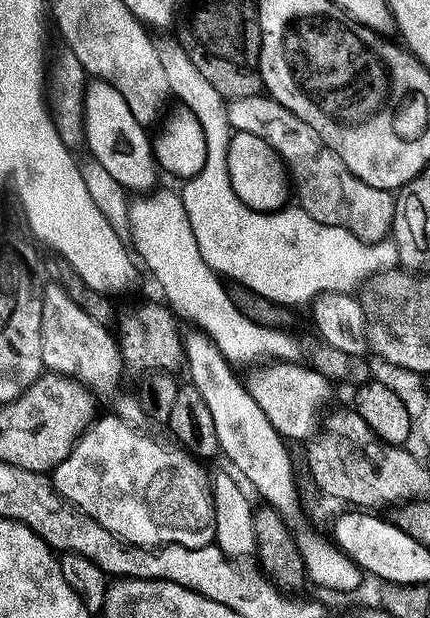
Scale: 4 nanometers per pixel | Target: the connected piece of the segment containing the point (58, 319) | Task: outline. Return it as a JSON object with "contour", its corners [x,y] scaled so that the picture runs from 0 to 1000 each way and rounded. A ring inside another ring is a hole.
{"contour":[[[123,461],[98,477],[98,511],[84,516],[93,532],[93,571],[109,602],[179,613],[221,641],[256,639],[284,613],[288,589],[284,568],[258,531],[233,519],[214,519],[142,461]]]}

